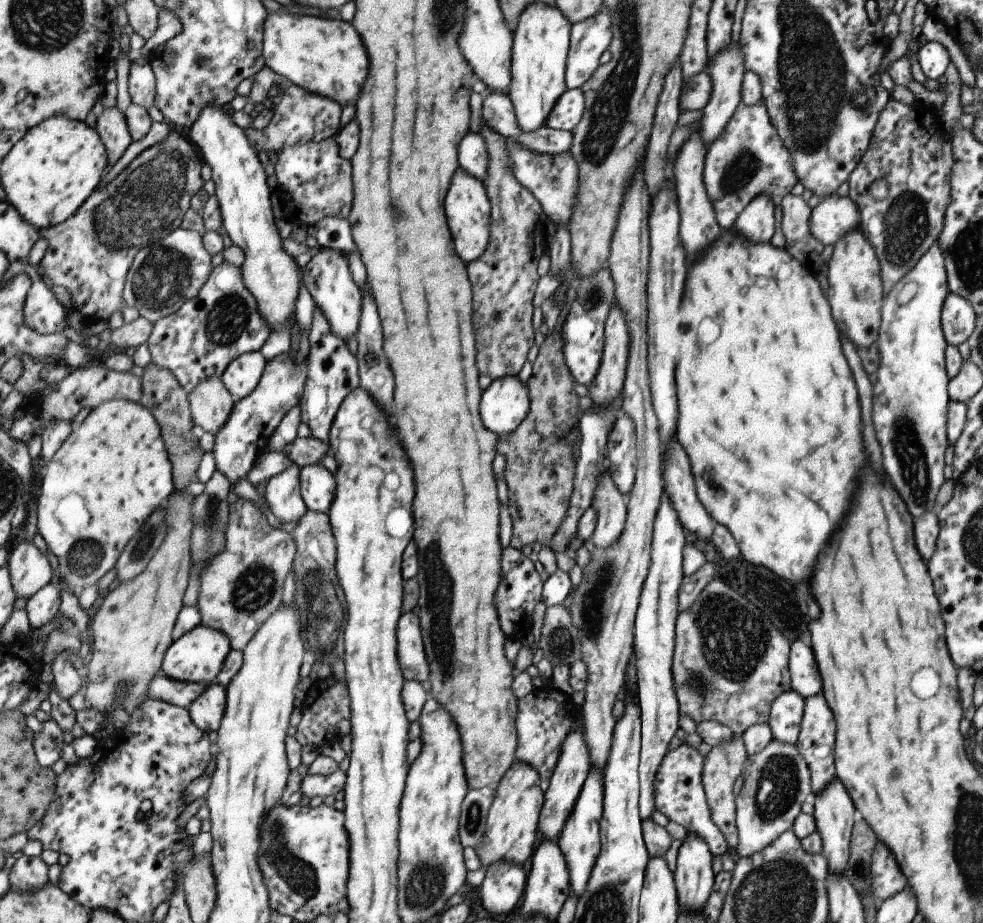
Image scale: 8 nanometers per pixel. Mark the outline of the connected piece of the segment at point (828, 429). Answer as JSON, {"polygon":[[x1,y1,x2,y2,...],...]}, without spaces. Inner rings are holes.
{"polygon":[[725,230,703,254,691,262,685,278,685,292,681,296,681,326,683,342,675,362,675,394,677,394,677,418,675,418,675,441,686,453,687,461,695,484,695,494,707,515,716,523,725,526,733,540,737,542,741,556,757,566,769,568,787,582,799,582,807,578,815,566,819,550,831,538,837,522,843,518,859,466,863,466,865,454,861,448,861,428,859,428,859,402,851,372,841,354,837,328,829,314,829,304,821,294,817,280,782,248,774,248,770,243,747,242,733,230]]}

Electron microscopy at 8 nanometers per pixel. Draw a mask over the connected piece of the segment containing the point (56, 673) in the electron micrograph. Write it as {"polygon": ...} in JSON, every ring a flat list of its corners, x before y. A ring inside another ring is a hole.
{"polygon":[[67,651,59,652,51,661,53,673,51,685,57,695,66,701,79,690,83,679,82,672,73,668,67,656,69,656]]}

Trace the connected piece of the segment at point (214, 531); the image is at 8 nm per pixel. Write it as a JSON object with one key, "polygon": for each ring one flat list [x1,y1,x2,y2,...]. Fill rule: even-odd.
{"polygon":[[216,470,211,474,211,478,205,482,203,492,199,496,195,496,191,500,191,536,189,536,189,558,191,566,187,572,187,585,182,597,182,605,196,606,199,596,199,570,215,556,223,550,223,532,229,520,229,503,227,502,227,494,230,492,229,480]]}

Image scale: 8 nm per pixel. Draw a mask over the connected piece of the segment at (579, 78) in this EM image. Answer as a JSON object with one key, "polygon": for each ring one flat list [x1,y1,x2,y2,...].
{"polygon":[[605,6,581,22,571,23,564,69,566,89,580,88,599,66,599,57,611,42,611,14]]}

